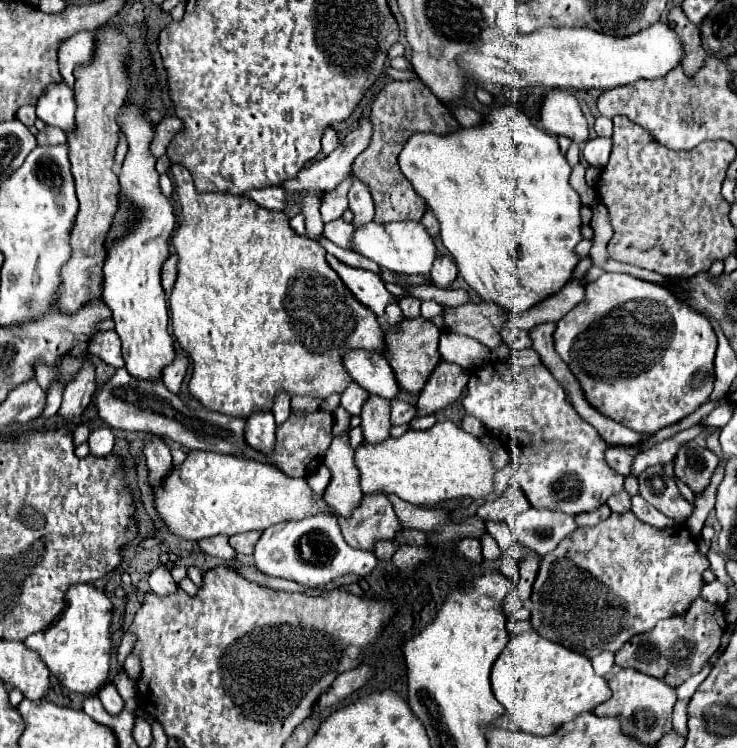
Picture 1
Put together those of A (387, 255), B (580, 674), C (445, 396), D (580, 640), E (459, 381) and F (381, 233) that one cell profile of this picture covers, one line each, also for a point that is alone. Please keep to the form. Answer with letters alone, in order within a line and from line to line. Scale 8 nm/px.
A F
B
C E
D

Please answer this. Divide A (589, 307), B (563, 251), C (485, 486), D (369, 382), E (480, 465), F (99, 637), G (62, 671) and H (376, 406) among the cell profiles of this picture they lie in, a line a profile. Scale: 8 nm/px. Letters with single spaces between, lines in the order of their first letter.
A
B
C E
D
F G
H

